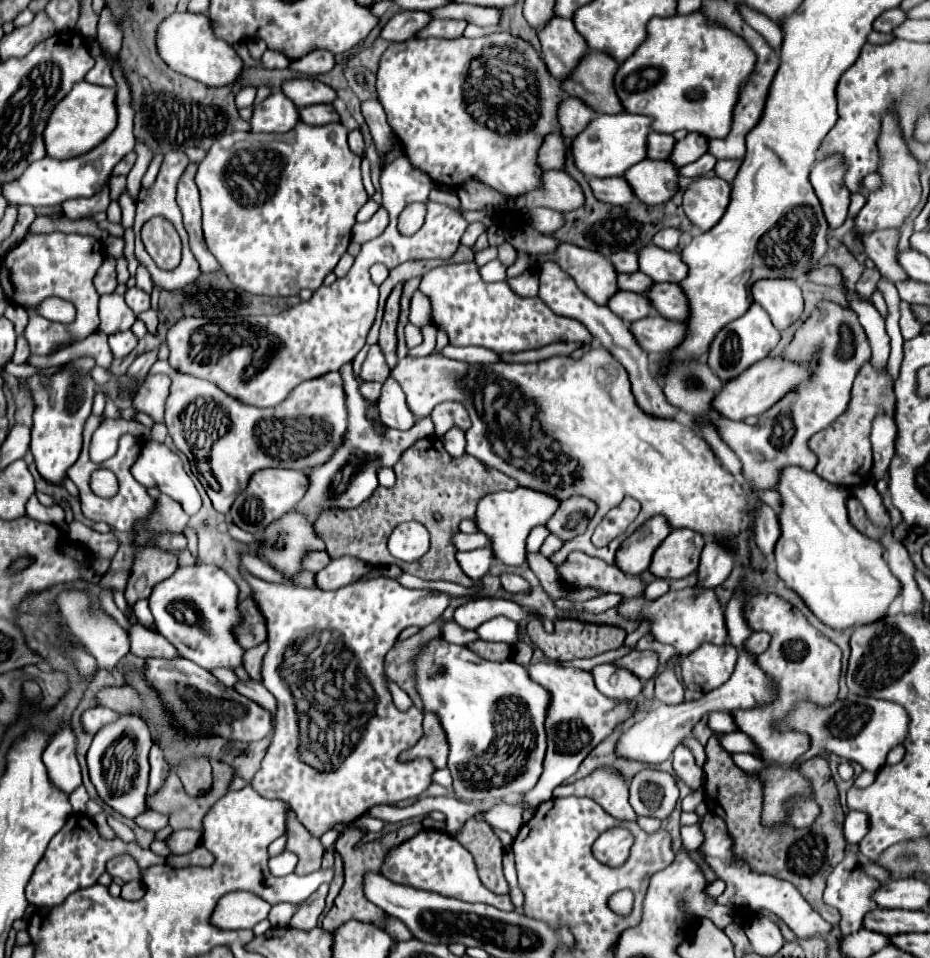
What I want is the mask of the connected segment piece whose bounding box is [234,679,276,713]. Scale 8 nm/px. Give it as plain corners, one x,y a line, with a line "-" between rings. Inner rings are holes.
238,679
236,685
234,685
234,689
236,689
238,693
242,693
242,695
254,699
254,701
260,703
262,707
266,707
268,711
276,713
276,699
274,699
274,695
272,695
260,681
256,681
256,679
248,679
248,681

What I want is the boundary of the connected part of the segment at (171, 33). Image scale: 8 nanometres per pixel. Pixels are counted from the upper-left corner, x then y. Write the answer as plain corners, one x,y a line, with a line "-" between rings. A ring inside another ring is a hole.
178,13
164,19
162,27
158,27
158,53
170,67
194,81
200,81
208,87
228,87
242,79
246,71
244,61
234,53
234,49
216,39
210,33
210,19
208,15
194,15
194,13

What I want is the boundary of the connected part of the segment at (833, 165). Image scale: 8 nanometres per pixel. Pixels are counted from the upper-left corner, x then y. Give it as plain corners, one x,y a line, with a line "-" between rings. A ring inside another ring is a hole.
828,155
818,161
810,173
810,183
822,203
830,229
840,227
848,215
850,191
844,185
846,171
848,163
842,155

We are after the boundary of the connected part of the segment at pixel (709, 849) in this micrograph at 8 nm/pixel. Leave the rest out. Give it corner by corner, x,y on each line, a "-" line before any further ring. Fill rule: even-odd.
708,812
700,822
701,830
704,834
704,843
700,845
698,853
700,857
712,867
712,871
726,883
726,893
722,893
716,903
728,905
728,907
740,907
746,911
754,909
768,909
780,919
786,921
786,925
800,937
800,939
812,939
812,937
824,937
826,933
832,931
832,925
824,921
808,903
806,899
798,893
798,889
792,887
792,883
786,883
782,879
774,879
770,875
758,875
752,873
746,863
738,863
730,851
730,837
726,835
726,824
724,820

